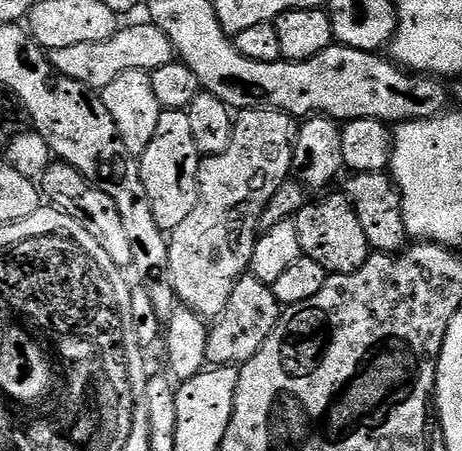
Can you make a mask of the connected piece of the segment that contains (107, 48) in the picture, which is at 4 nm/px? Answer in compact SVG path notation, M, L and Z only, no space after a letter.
M151 22L143 23L128 24L125 28L124 25L117 27L113 36L102 42L78 42L78 46L57 48L50 56L52 67L56 69L59 75L72 78L74 82L82 82L85 89L103 90L106 86L110 86L110 82L114 82L114 78L118 78L118 74L126 74L126 70L142 70L151 74L154 70L158 70L158 66L173 63L177 59L177 54L170 38L166 38L166 34L158 25Z

